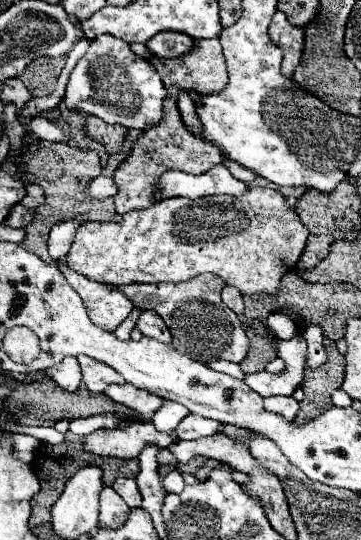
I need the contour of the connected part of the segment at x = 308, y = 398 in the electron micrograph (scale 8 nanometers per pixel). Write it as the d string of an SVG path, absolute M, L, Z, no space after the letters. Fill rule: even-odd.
M324 338L324 348L328 354L328 360L318 368L304 368L304 400L300 402L300 410L296 414L298 424L306 424L312 418L324 414L328 408L332 408L330 394L342 386L344 378L344 356L338 352L336 344L330 338Z

